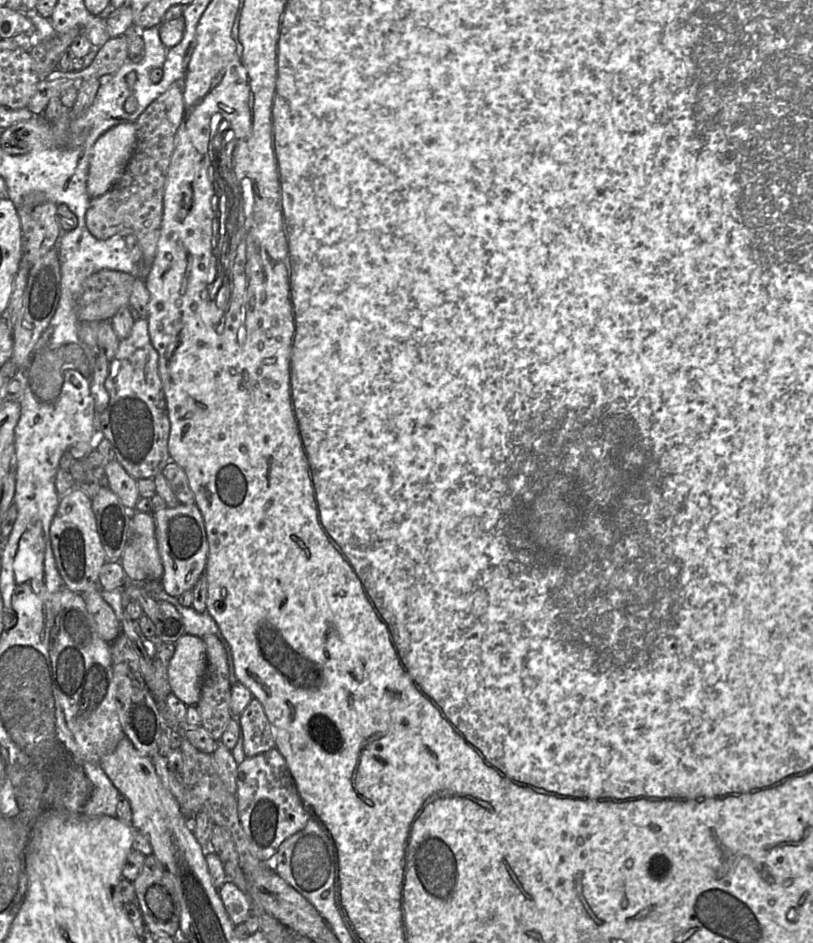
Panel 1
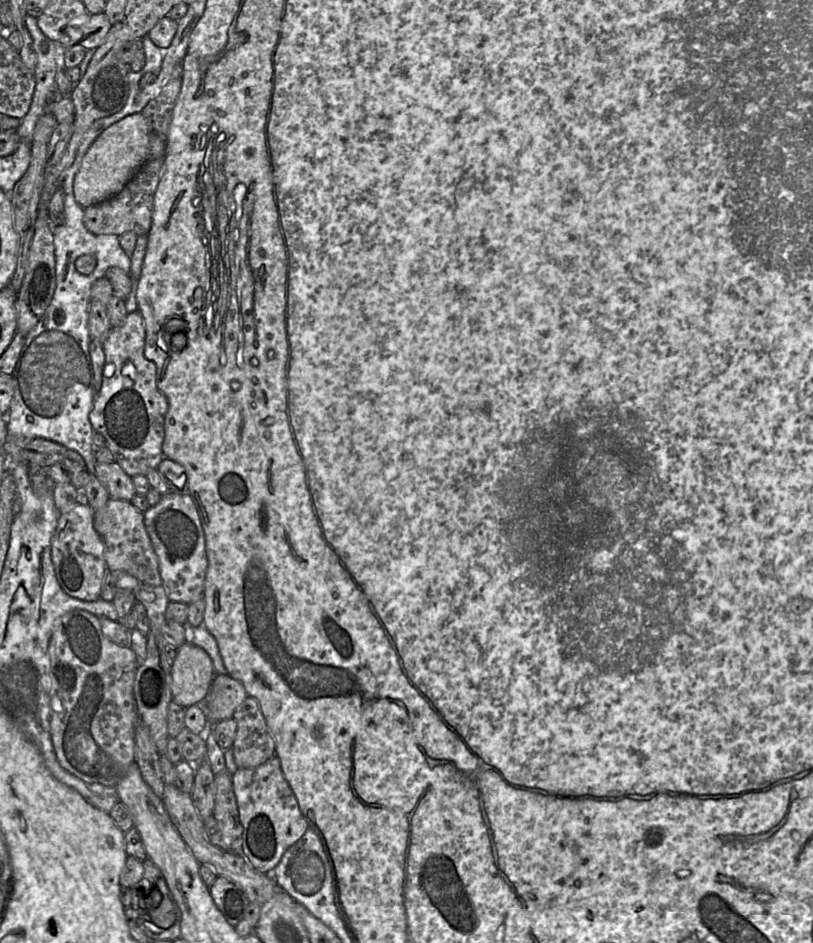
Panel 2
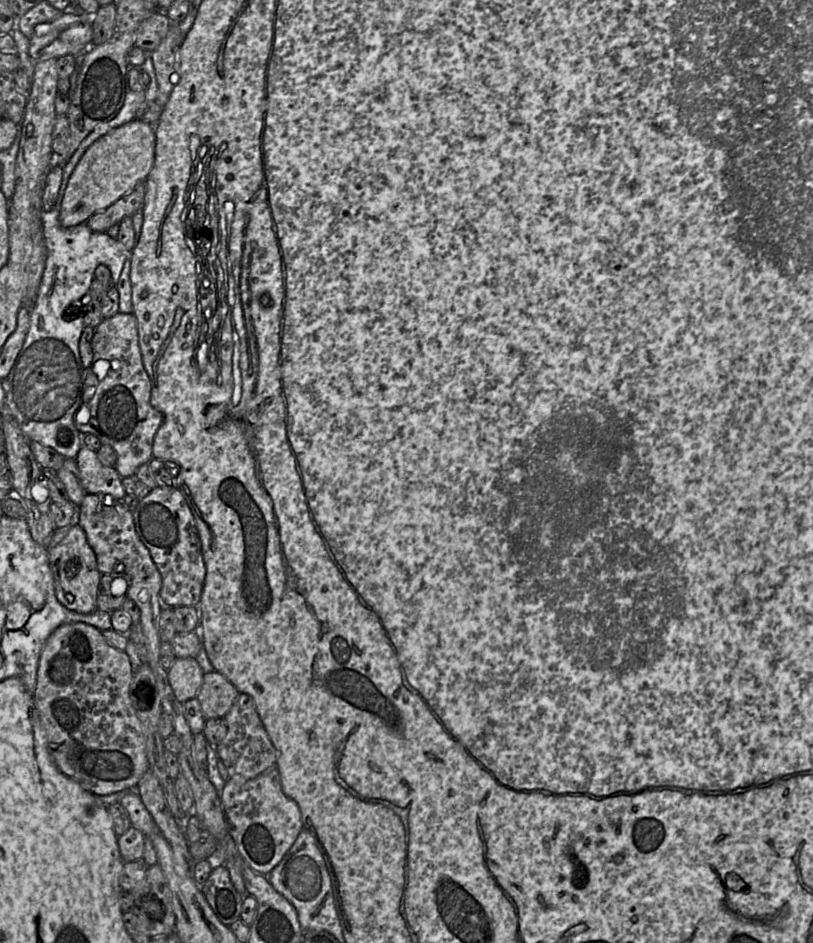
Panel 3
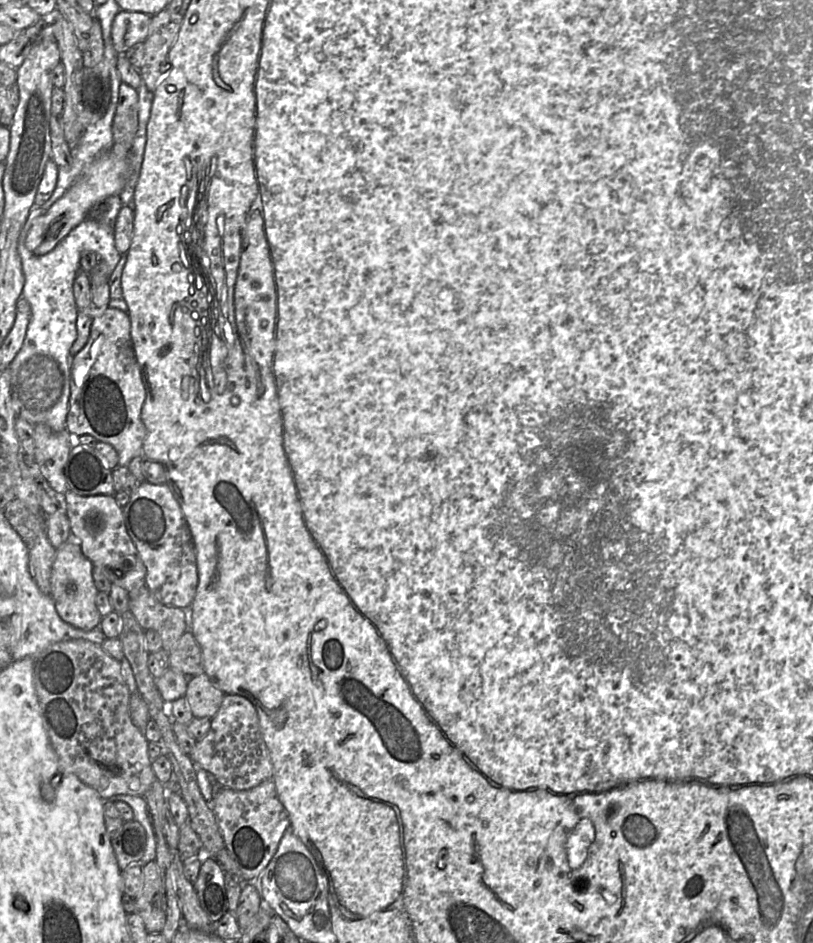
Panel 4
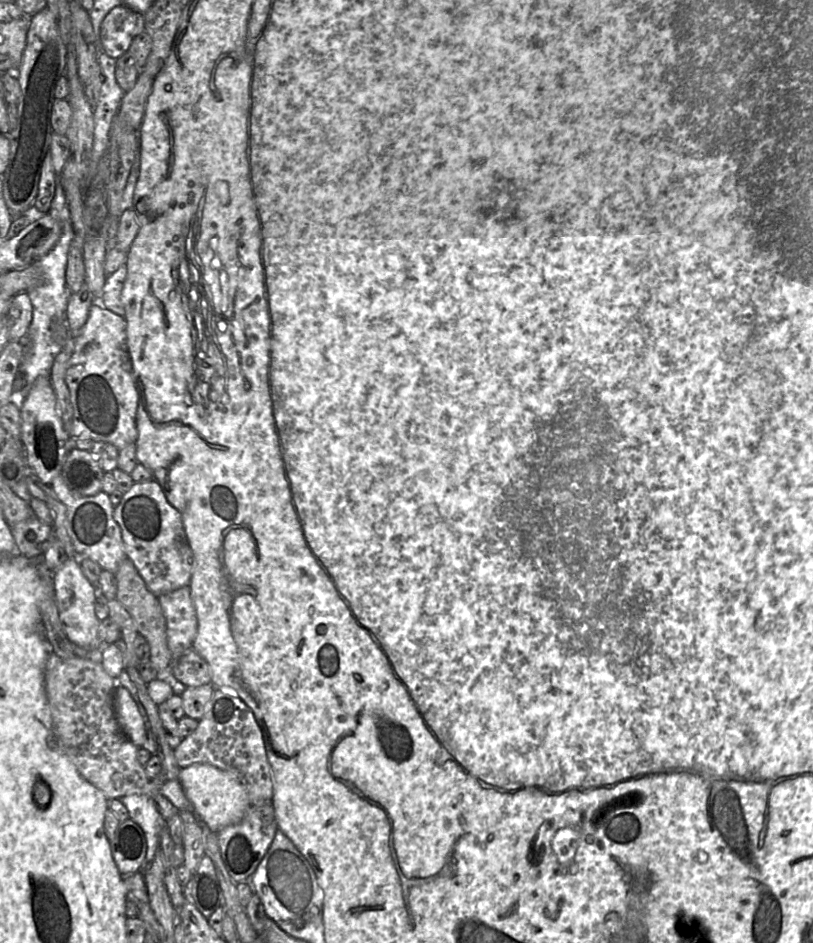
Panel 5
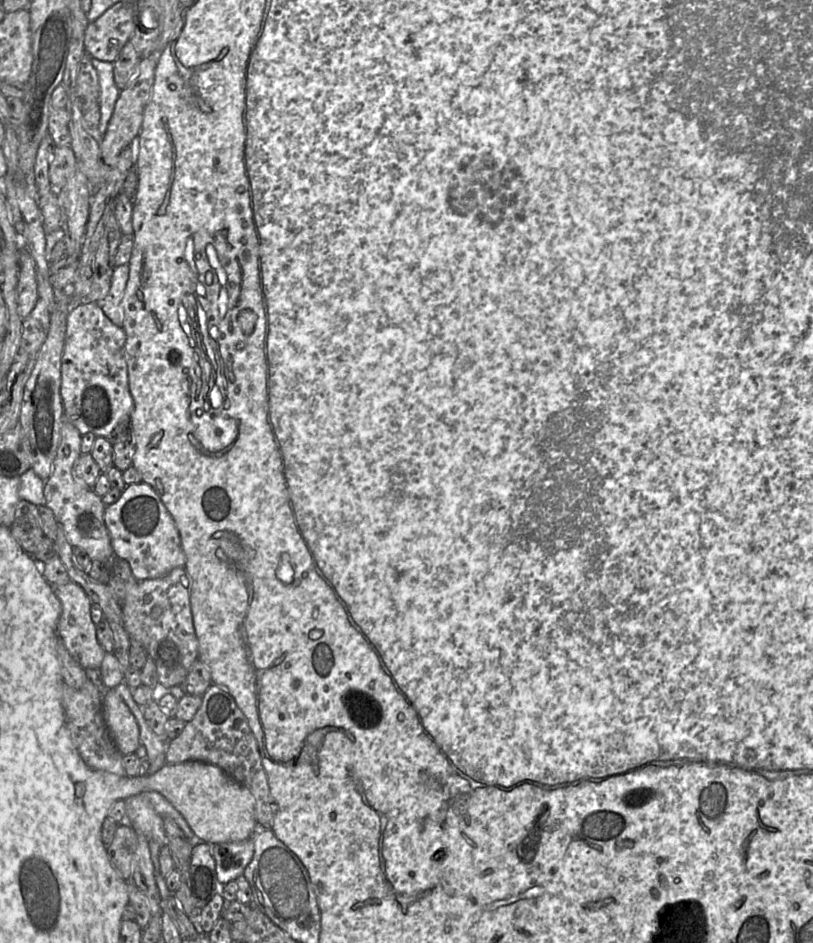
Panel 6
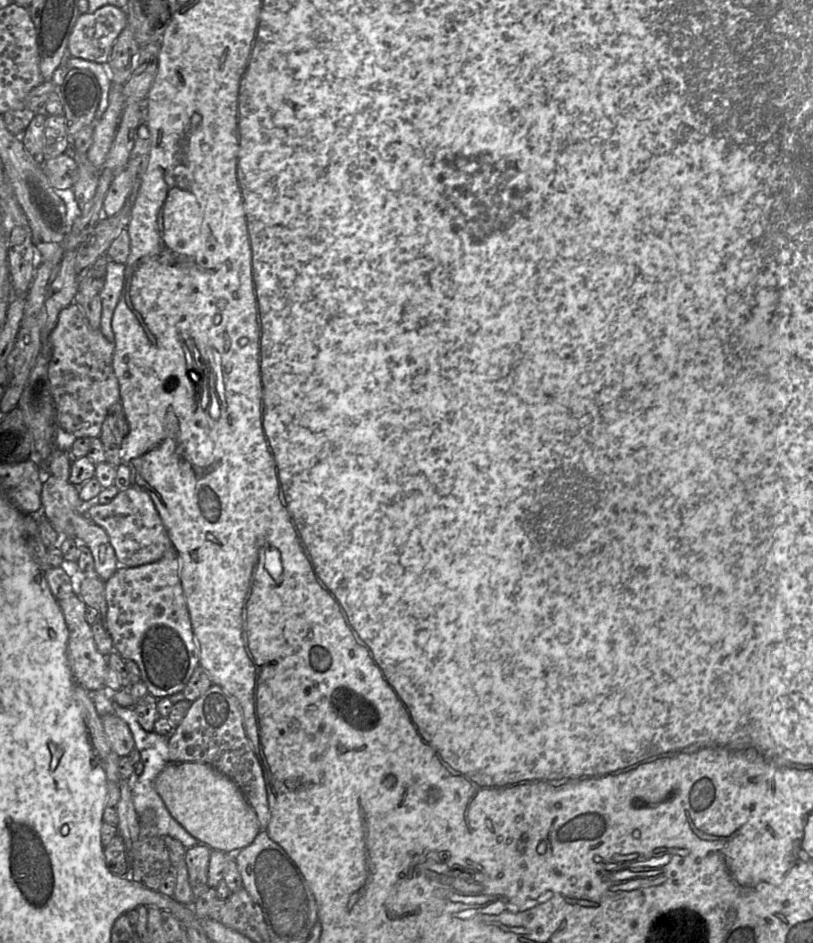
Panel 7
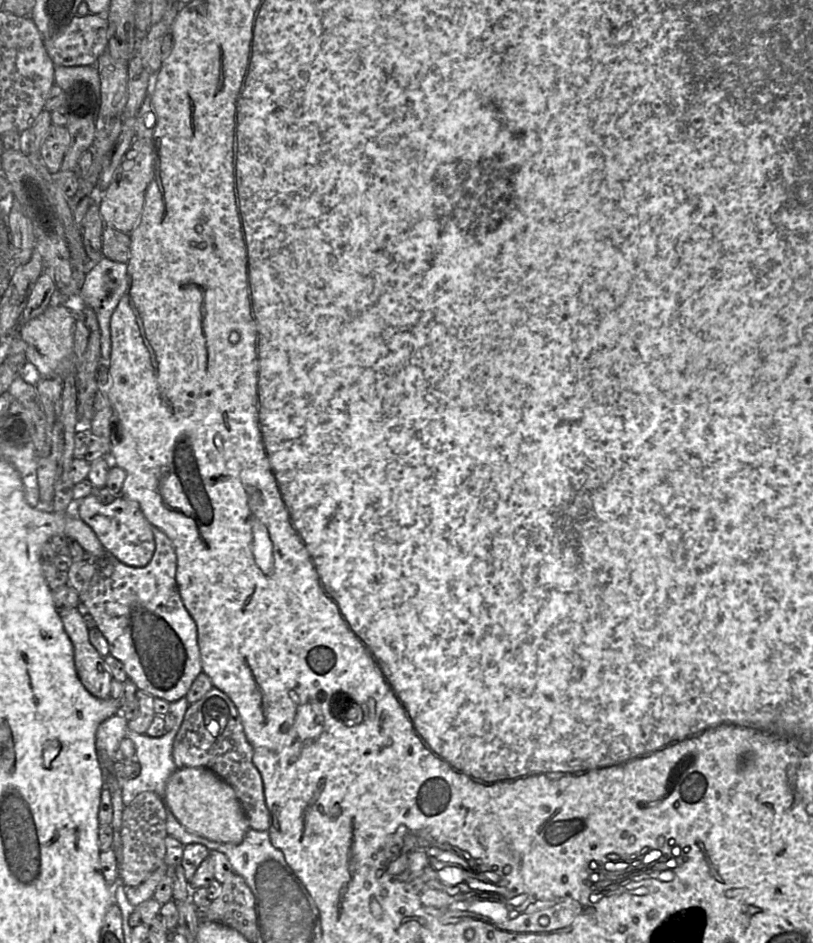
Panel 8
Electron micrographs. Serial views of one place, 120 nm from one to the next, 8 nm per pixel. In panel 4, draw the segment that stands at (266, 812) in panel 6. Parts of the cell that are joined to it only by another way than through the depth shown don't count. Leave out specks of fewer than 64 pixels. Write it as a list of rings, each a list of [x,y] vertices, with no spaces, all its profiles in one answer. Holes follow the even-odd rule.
[[[225,694],[221,707],[212,718],[209,732],[197,741],[189,757],[198,768],[210,772],[221,788],[248,790],[273,778],[273,765],[257,710],[241,695]]]

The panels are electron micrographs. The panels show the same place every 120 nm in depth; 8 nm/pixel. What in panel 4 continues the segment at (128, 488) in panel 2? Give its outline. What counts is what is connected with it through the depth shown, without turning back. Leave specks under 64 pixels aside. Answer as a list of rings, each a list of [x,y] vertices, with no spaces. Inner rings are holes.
[[[76,445],[71,448],[64,469],[70,492],[80,496],[114,496],[112,470],[95,448]]]

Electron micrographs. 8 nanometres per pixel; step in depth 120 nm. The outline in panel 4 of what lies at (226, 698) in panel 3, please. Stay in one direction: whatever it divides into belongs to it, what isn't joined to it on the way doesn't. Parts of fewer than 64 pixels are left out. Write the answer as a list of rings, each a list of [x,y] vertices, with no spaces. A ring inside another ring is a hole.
[[[206,673],[189,677],[185,698],[196,718],[212,719],[221,707],[225,692],[216,687]]]

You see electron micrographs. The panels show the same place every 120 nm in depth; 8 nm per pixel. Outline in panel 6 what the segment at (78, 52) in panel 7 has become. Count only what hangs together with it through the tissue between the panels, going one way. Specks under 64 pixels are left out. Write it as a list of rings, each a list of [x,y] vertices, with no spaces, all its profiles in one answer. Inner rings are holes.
[[[122,1],[106,10],[97,20],[89,22],[84,38],[85,52],[105,62],[114,62],[125,44],[131,39],[136,26],[136,2]]]

